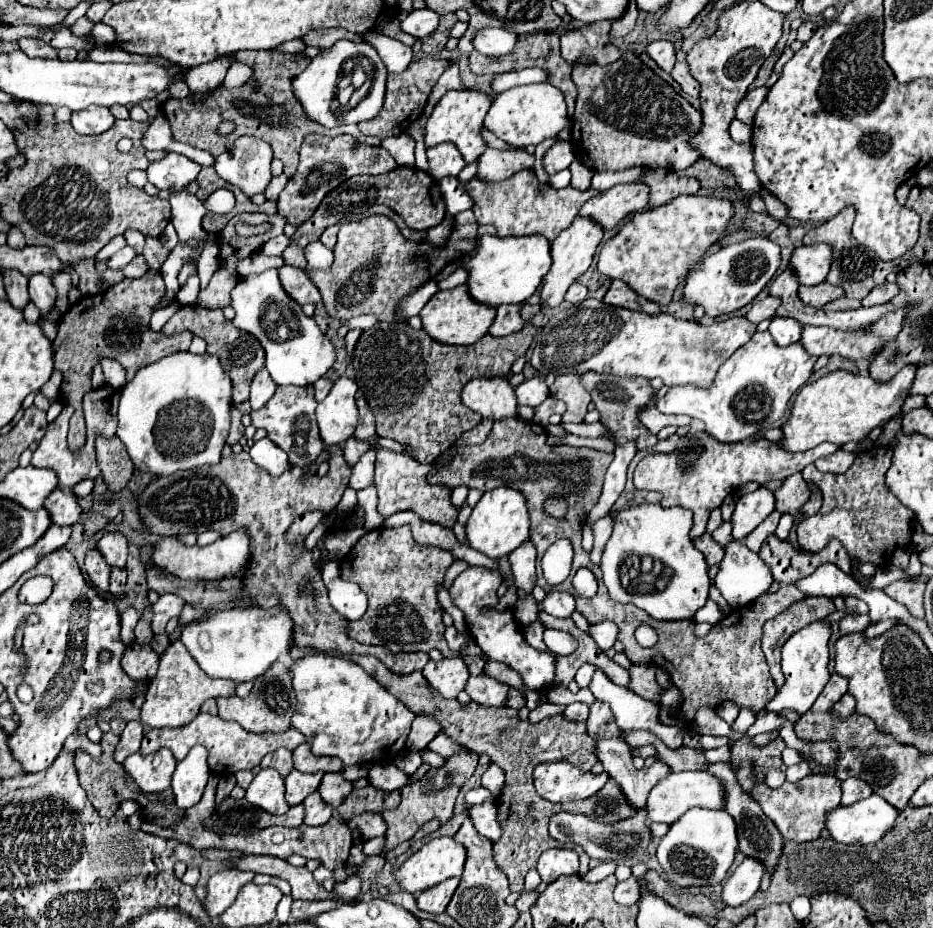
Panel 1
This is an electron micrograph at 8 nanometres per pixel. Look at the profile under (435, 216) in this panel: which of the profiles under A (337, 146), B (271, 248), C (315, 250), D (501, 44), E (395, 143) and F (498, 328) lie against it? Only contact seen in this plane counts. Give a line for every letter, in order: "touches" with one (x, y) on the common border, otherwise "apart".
A: touches (340, 184)
B: touches (286, 247)
C: touches (304, 251)
D: apart
E: touches (406, 166)
F: apart

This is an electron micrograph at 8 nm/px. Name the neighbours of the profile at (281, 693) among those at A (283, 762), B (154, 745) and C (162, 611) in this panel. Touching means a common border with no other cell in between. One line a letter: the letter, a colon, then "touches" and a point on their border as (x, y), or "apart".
A: apart
B: touches (249, 730)
C: apart

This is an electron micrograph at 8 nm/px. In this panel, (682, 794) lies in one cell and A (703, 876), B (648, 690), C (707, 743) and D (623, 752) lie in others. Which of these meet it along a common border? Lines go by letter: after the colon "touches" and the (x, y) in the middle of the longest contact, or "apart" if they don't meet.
A: touches (696, 807)
B: apart
C: apart
D: touches (653, 786)

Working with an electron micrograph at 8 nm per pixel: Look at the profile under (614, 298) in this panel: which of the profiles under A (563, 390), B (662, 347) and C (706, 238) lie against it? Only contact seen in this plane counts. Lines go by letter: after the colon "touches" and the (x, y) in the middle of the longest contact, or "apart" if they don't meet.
A: apart
B: touches (630, 309)
C: touches (636, 293)

